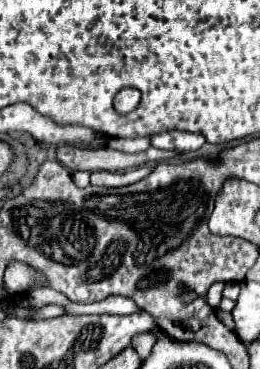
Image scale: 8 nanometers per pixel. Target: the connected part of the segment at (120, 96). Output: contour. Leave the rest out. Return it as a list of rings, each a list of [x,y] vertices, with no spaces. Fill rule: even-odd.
[[[124,88],[117,93],[113,105],[117,112],[125,115],[138,106],[140,99],[140,91],[134,88]]]

